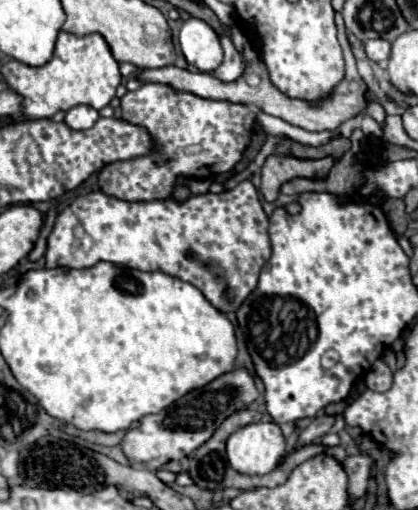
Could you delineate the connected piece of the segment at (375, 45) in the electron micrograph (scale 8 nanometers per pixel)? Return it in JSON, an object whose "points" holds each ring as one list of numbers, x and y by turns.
{"points":[[376,38,376,40,366,40,364,48,366,48,366,54,368,54,370,60,374,60,374,62,386,62,390,58,392,44,388,40]]}

